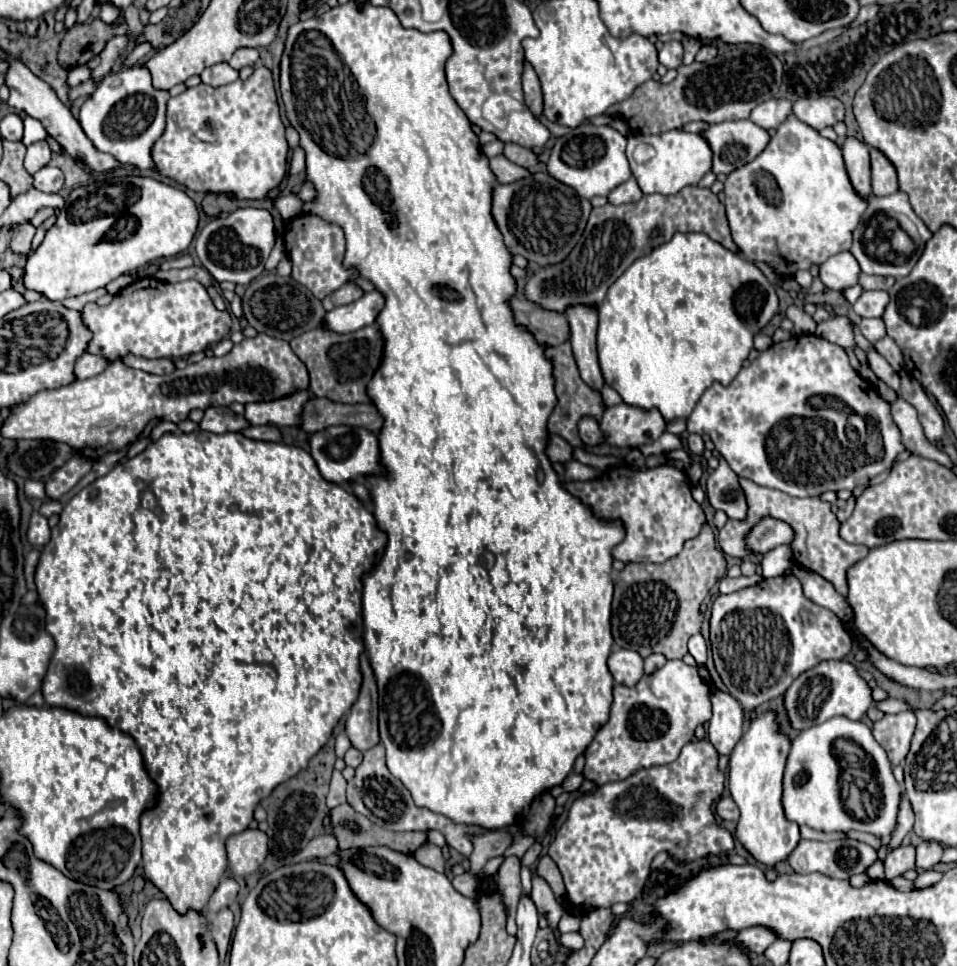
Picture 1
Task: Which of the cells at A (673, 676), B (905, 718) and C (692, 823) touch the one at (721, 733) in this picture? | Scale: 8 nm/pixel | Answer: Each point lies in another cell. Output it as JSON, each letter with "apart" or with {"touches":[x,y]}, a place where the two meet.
{"A":{"touches":[711,707]},"B":"apart","C":{"touches":[713,746]}}

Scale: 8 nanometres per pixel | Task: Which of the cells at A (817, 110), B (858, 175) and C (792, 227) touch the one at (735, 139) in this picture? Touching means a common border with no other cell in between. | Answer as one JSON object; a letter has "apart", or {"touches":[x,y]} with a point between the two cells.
{"A":"apart","B":"apart","C":{"touches":[753,158]}}

